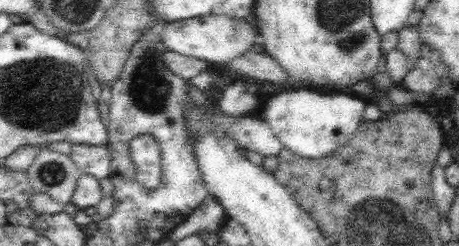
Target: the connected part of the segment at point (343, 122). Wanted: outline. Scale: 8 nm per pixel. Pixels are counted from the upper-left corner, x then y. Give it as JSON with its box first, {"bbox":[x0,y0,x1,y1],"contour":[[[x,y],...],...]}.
{"bbox":[262,88,365,158],"contour":[[[297,88],[284,91],[268,99],[268,103],[262,108],[263,119],[270,125],[273,135],[282,143],[283,148],[292,151],[304,158],[324,158],[333,154],[341,146],[348,144],[357,133],[358,127],[363,121],[365,106],[364,99],[350,97],[341,93],[322,93],[322,91]]]}

